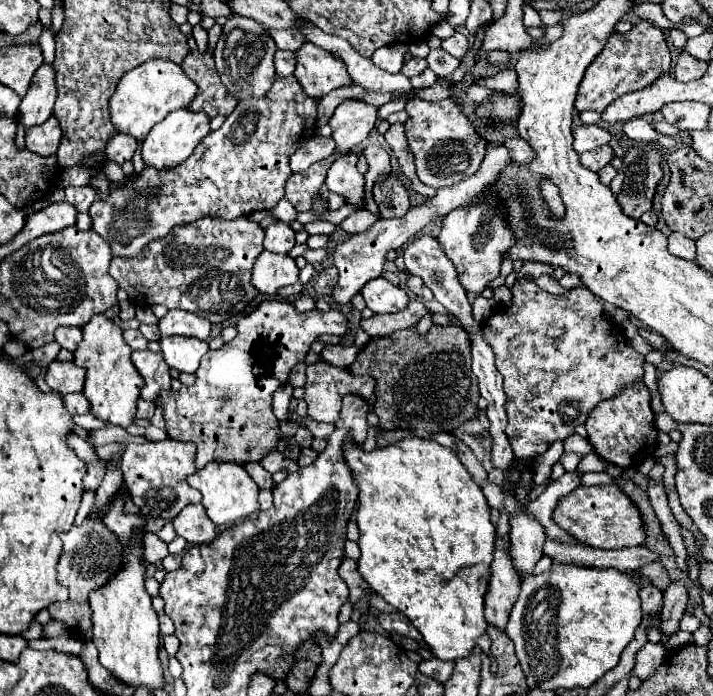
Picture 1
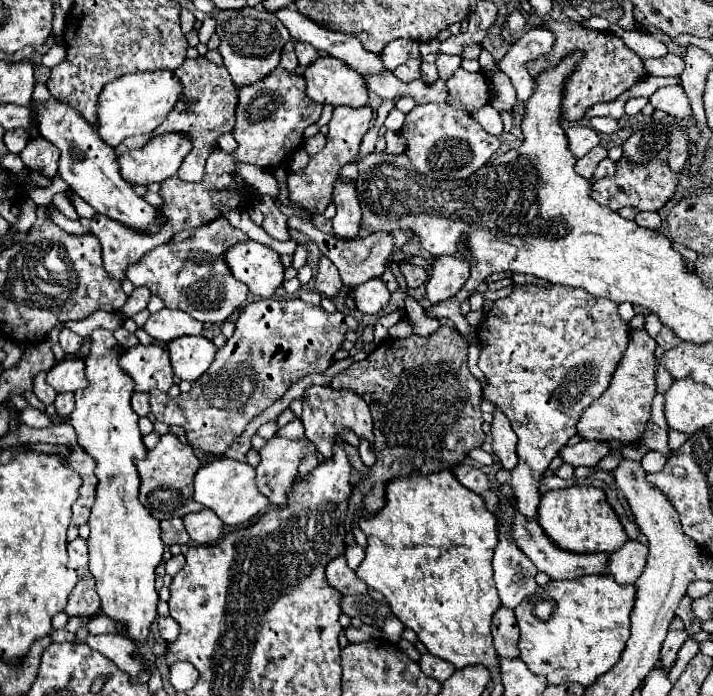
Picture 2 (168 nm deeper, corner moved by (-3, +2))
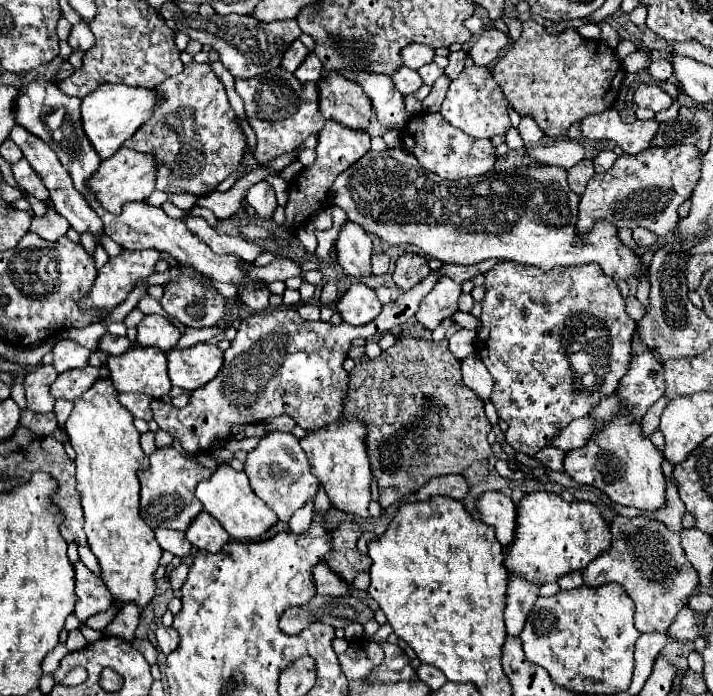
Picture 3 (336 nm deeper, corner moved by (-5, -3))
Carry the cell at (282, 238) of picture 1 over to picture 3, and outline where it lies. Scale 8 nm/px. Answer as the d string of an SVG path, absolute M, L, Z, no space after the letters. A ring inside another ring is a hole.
M264 180L258 182L258 184L254 184L254 186L248 190L246 202L254 208L260 218L266 218L266 220L272 220L272 216L274 216L274 212L276 212L276 206L278 206L272 186L266 184Z

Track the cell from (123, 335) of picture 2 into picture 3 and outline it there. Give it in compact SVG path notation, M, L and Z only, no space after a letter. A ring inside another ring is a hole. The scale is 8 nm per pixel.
M106 334L100 340L100 350L106 350L110 354L124 354L130 348L130 340L126 336L114 336L114 334Z

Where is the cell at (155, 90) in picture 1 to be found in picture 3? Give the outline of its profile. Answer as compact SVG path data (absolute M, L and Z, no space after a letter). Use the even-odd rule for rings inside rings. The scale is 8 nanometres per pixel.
M104 84L82 100L82 124L88 140L102 156L102 160L110 158L124 144L124 140L132 138L132 134L136 134L136 130L148 122L152 116L152 106L156 106L156 98L160 98L156 90L124 84Z

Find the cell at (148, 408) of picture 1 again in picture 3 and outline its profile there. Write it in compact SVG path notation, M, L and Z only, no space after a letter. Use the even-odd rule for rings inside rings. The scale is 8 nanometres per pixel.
M120 394L120 404L134 416L142 420L152 420L152 410L150 410L150 396L144 394Z

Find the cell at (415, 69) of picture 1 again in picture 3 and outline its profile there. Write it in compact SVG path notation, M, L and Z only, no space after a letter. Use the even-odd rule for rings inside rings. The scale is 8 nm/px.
M402 66L396 70L396 74L392 74L392 80L394 80L394 86L400 94L408 96L408 94L414 94L420 86L422 86L422 78L418 72Z

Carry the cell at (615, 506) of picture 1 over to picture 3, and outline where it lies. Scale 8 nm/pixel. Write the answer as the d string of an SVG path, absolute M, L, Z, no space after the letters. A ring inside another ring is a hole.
M532 492L520 500L516 510L516 540L504 550L504 564L510 572L518 572L530 582L556 582L556 578L562 574L584 570L594 558L608 552L612 546L610 526L592 502L566 502L558 494Z

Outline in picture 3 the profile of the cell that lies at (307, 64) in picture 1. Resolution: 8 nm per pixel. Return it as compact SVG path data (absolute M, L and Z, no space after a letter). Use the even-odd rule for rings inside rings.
M326 74L318 82L320 112L326 120L336 120L354 130L366 130L372 104L360 86L342 74Z

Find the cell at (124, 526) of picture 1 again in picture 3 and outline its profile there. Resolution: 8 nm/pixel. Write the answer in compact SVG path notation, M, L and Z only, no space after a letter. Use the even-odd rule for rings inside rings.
M100 378L100 382L92 384L92 388L76 398L74 410L68 416L64 430L70 438L70 444L76 450L76 488L82 496L82 508L84 508L84 530L88 536L88 544L98 558L98 564L102 568L102 582L110 590L112 598L120 604L136 604L140 610L144 610L156 592L156 580L154 572L160 566L162 548L154 538L154 530L146 526L146 522L140 518L140 504L138 504L138 470L148 468L148 456L144 454L140 446L140 432L136 430L134 418L120 406L118 402L118 390L112 386L110 378Z

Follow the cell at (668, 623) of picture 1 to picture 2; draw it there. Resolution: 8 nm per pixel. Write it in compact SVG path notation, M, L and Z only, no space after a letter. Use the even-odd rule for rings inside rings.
M674 617L674 621L672 621L670 627L668 627L668 635L666 635L664 643L662 643L662 649L660 649L660 663L662 663L660 667L662 667L666 673L670 673L672 665L674 665L674 661L676 661L678 649L682 647L682 643L684 643L686 639L688 639L688 635L686 635L686 631L684 631L682 621Z

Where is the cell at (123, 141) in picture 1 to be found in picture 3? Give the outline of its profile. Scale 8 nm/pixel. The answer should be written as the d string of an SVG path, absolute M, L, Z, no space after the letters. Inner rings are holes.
M192 62L178 76L164 80L156 90L160 90L162 98L154 108L154 116L124 146L150 152L158 158L162 184L156 184L156 190L204 196L236 170L246 148L246 136L234 122L226 88L208 62ZM168 114L174 114L174 126L168 124Z

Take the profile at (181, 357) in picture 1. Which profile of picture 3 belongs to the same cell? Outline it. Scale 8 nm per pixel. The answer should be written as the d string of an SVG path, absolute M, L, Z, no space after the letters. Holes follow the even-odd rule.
M200 342L184 350L168 352L168 376L174 386L192 392L210 382L222 366L222 350Z

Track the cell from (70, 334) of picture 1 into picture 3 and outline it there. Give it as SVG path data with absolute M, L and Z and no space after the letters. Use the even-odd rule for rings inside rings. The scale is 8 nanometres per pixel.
M64 338L54 346L52 354L54 354L52 366L60 374L60 372L66 372L66 370L72 370L72 368L84 368L88 364L90 350L80 346L78 342L74 342L70 338Z

